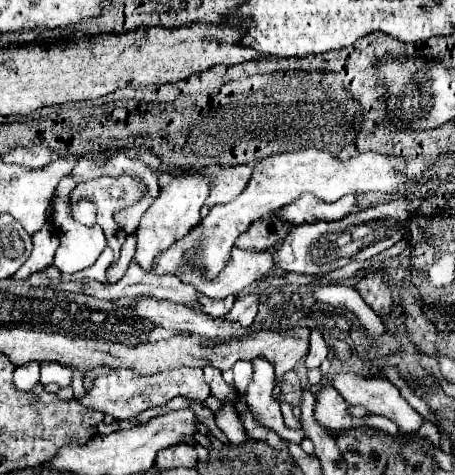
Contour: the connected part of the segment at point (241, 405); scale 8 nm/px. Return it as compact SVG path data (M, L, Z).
M236 361L232 371L234 371L234 387L238 389L238 395L240 395L240 401L236 403L236 409L246 409L244 389L248 387L248 383L252 379L252 361Z

